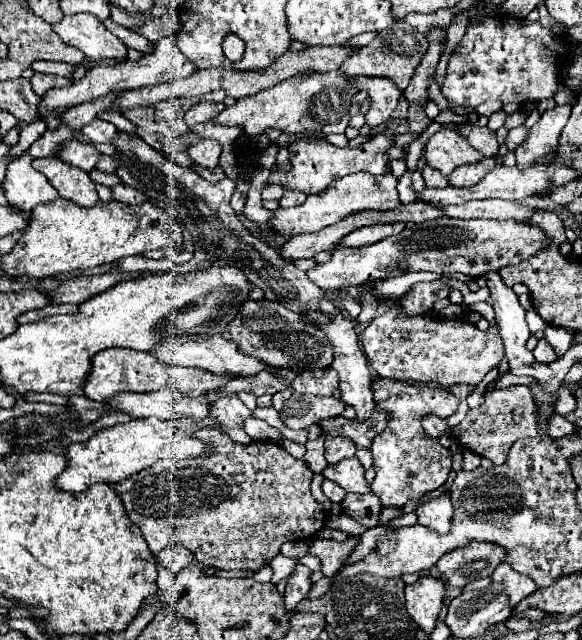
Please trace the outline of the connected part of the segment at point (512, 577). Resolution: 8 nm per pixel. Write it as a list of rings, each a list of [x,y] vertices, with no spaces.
[[[499,565],[493,575],[491,575],[491,581],[493,583],[501,583],[503,589],[507,591],[507,597],[509,597],[509,605],[511,609],[521,601],[525,599],[527,595],[531,595],[533,591],[537,591],[537,585],[533,583],[533,579],[529,579],[527,575],[521,575],[517,571],[513,571],[509,565]]]

